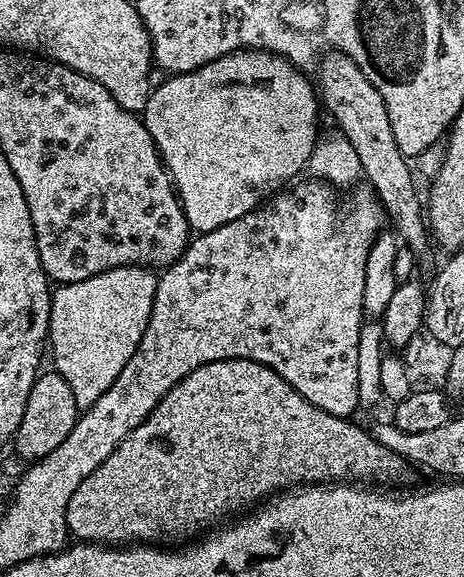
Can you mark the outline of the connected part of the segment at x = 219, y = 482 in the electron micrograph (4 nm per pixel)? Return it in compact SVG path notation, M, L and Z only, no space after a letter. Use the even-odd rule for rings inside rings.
M229 358L228 360L216 360L188 372L184 380L180 380L156 404L153 410L140 425L131 432L123 442L72 492L72 500L68 500L68 512L66 513L66 526L75 539L86 544L105 544L107 546L121 547L123 544L178 544L189 534L197 532L201 526L213 527L217 518L226 518L229 514L237 515L239 512L246 512L255 504L285 492L291 488L297 488L303 484L333 484L344 482L347 484L398 484L408 470L408 463L399 456L393 454L384 444L374 439L369 429L361 430L350 418L337 418L320 408L316 408L292 384L288 384L272 368L268 368L259 362L244 360L243 358Z

